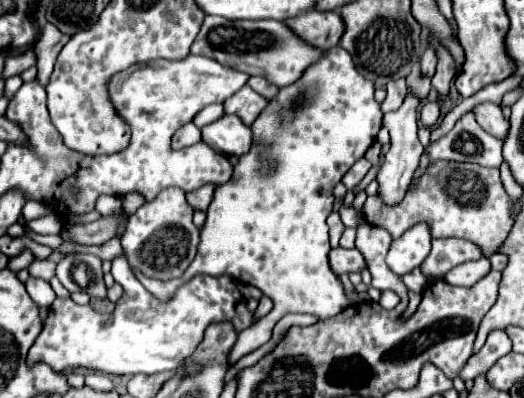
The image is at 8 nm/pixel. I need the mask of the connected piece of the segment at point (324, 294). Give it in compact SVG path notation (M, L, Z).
M333 47L325 51L323 59L311 65L297 83L283 87L279 95L269 101L259 119L253 123L253 149L247 155L239 157L231 181L215 189L213 201L207 211L207 221L201 229L197 257L181 279L151 283L151 279L147 279L140 271L133 271L141 279L141 283L145 283L147 291L163 301L171 299L177 287L197 273L207 273L215 277L229 275L241 283L255 285L267 297L271 297L275 303L273 311L259 319L251 329L245 329L237 335L235 347L231 347L227 357L231 365L237 363L243 355L267 343L273 325L287 313L309 313L315 315L319 321L327 321L351 307L351 299L345 295L339 277L329 267L327 255L331 247L325 219L333 209L331 189L341 181L343 173L365 155L367 147L375 141L383 119L381 105L373 97L373 83L363 79L353 67L355 65L351 55L343 47Z

